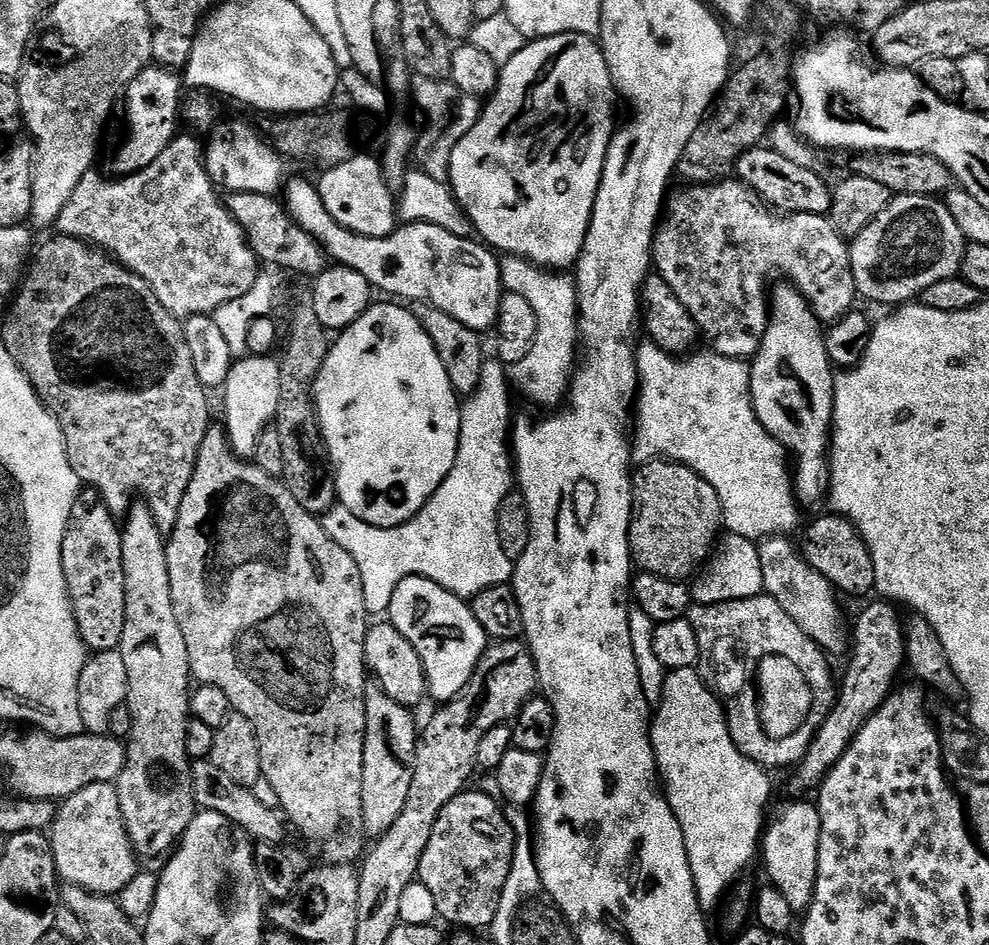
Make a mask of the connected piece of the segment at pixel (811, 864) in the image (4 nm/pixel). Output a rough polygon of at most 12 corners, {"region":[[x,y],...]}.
{"region":[[815,803],[767,821],[762,860],[793,914],[810,906],[818,872]]}

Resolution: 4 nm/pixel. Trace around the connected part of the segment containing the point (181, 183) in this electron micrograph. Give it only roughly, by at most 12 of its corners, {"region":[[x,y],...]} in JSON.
{"region":[[177,135],[140,172],[87,172],[54,225],[181,322],[258,261]]}

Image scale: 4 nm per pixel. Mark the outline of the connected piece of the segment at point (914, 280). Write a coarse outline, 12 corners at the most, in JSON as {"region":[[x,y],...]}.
{"region":[[898,196],[850,244],[861,297],[903,306],[960,275],[935,196]]}

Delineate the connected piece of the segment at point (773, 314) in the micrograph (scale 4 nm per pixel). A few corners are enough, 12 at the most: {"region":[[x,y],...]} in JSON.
{"region":[[793,284],[770,292],[748,393],[794,461],[801,505],[830,479],[834,365]]}

